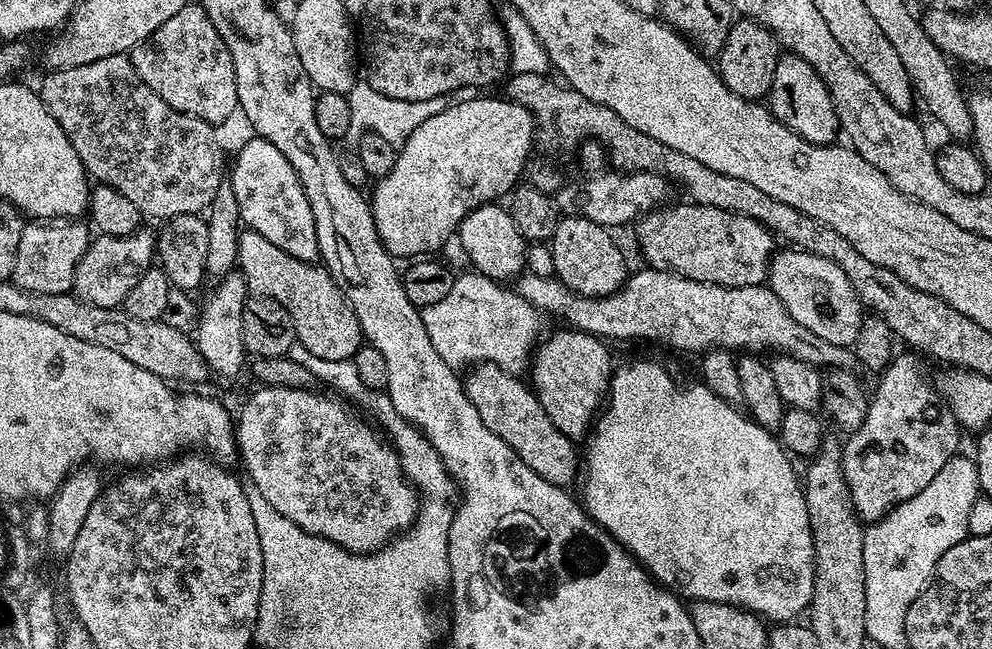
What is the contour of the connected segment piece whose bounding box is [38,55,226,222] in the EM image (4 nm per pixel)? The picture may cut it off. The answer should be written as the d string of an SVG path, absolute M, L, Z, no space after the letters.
M127 55L98 58L98 62L86 62L86 66L74 66L73 68L58 68L49 71L47 75L48 77L38 84L42 102L48 107L50 114L54 114L54 122L58 122L58 126L62 126L66 138L70 138L70 146L74 146L74 150L78 150L78 158L82 162L84 171L96 184L114 186L114 190L118 190L118 194L126 194L126 198L130 198L130 202L134 202L134 206L138 206L141 217L153 216L154 219L160 220L159 222L167 222L173 216L178 215L197 215L210 208L212 199L226 180L226 160L224 164L224 152L220 149L220 140L216 137L217 129L213 125L208 124L202 118L182 114L178 110L174 110L174 106L162 102L162 98L158 98L158 94L154 94L154 90L150 90L150 86L146 86L146 82L142 82L142 78L136 76L134 66Z

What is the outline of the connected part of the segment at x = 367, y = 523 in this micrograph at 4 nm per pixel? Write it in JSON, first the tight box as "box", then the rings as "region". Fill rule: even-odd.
{"box":[234,386,420,554],"region":[[[260,386],[255,390],[257,392],[241,406],[240,420],[238,416],[234,424],[238,460],[240,456],[245,470],[248,471],[247,479],[258,490],[258,494],[262,494],[262,498],[266,502],[270,502],[270,506],[274,506],[274,510],[278,510],[278,514],[282,514],[282,518],[290,518],[290,522],[294,522],[294,526],[298,526],[315,536],[326,538],[330,542],[342,546],[347,552],[357,554],[374,552],[377,548],[395,540],[397,536],[407,532],[412,527],[416,519],[416,513],[420,510],[419,495],[416,489],[413,488],[411,480],[404,475],[400,459],[396,456],[395,448],[386,443],[385,437],[367,419],[357,415],[343,399],[337,398],[332,394],[319,396],[319,391],[310,388],[269,388]]]}

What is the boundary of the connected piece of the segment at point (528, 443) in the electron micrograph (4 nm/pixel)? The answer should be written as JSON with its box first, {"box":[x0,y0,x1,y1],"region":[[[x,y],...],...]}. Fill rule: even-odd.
{"box":[463,364,578,489],"region":[[[478,364],[471,369],[469,376],[463,377],[464,393],[474,402],[474,410],[478,415],[534,474],[538,474],[546,482],[567,489],[568,484],[578,480],[578,448],[577,445],[554,422],[550,422],[550,414],[542,410],[540,400],[527,383],[520,381],[519,375],[502,370],[496,364]]]}

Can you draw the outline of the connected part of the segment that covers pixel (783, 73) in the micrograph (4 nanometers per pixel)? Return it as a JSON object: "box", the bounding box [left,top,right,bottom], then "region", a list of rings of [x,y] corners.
{"box":[766,54,841,144],"region":[[[784,54],[777,59],[774,82],[766,97],[766,104],[787,128],[794,130],[794,134],[806,138],[806,142],[835,144],[841,135],[838,114],[826,90],[826,82],[822,82],[814,66],[810,66],[810,62],[802,58]]]}

